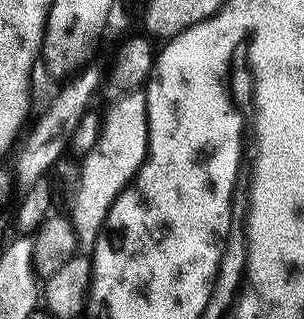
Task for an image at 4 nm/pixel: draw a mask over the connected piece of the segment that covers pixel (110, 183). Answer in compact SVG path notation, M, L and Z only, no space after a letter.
M147 117L142 120L141 132L142 135L138 136L106 136L106 144L102 144L102 156L85 153L81 161L82 173L79 178L78 193L75 195L74 204L68 209L70 221L76 230L79 253L93 253L94 243L102 233L112 202L116 202L119 194L132 183L134 175L146 160L146 147L150 137Z

